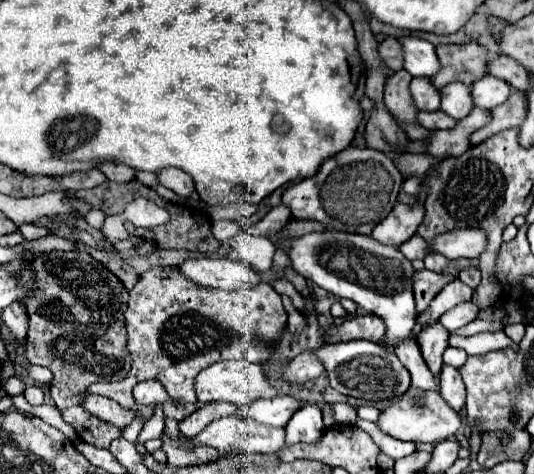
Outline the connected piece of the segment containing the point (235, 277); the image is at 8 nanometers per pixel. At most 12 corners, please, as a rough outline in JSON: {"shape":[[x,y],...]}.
{"shape":[[190,258],[180,270],[206,288],[244,290],[262,282],[228,258]]}

